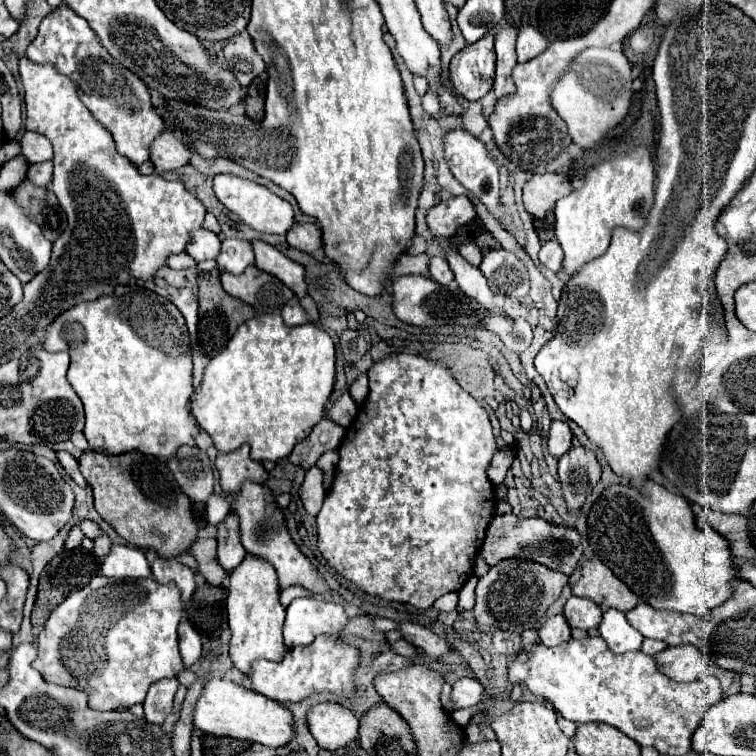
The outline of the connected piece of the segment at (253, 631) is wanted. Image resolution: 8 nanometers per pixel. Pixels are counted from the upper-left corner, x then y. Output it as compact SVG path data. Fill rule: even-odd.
M246 556L242 564L230 572L230 586L228 586L228 598L226 598L226 610L228 610L228 624L230 624L230 658L234 666L244 674L252 674L252 662L266 658L272 662L280 662L284 658L286 646L282 640L282 626L284 626L284 614L278 600L278 578L274 568L270 568L266 562Z

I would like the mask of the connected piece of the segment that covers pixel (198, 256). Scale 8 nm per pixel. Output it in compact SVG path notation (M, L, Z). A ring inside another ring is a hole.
M194 230L190 232L190 240L186 244L186 252L196 260L214 260L220 252L220 238L210 230Z

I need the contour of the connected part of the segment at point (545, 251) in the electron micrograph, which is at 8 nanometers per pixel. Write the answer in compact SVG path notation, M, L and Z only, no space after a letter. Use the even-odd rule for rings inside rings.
M550 240L550 242L544 242L544 244L542 244L542 250L540 250L538 258L540 258L540 262L542 262L546 268L558 272L558 270L562 268L564 252L562 252L562 248L560 248L560 244L558 244L556 240Z

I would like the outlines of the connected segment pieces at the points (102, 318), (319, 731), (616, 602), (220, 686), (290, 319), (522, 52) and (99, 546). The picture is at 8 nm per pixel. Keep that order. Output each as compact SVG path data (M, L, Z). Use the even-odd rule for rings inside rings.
M136 284L116 286L112 294L92 302L80 302L62 312L62 316L56 316L46 328L42 348L48 352L66 350L70 354L68 382L84 404L84 436L92 450L104 450L108 454L140 450L158 458L170 458L178 446L196 444L194 438L200 428L190 420L188 406L194 392L188 330L178 308L166 298Z
M318 702L308 710L308 728L320 748L334 750L358 738L358 718L336 702Z
M598 558L584 560L582 576L572 586L572 594L594 600L602 610L616 608L628 612L638 604L638 596Z
M214 676L206 682L198 702L194 704L194 726L212 736L230 736L278 748L292 738L292 712L276 700L234 684L228 678Z
M298 298L290 300L290 302L282 308L282 318L284 318L284 322L286 322L288 326L298 326L298 324L310 322L310 318L308 318L306 310L300 306Z
M524 26L518 32L518 42L516 42L516 54L518 62L526 62L530 58L536 58L540 52L544 52L548 40L532 26Z
M102 532L98 538L94 538L94 554L98 556L98 558L104 558L106 556L106 552L110 550L110 538L108 538L108 534L106 532Z

